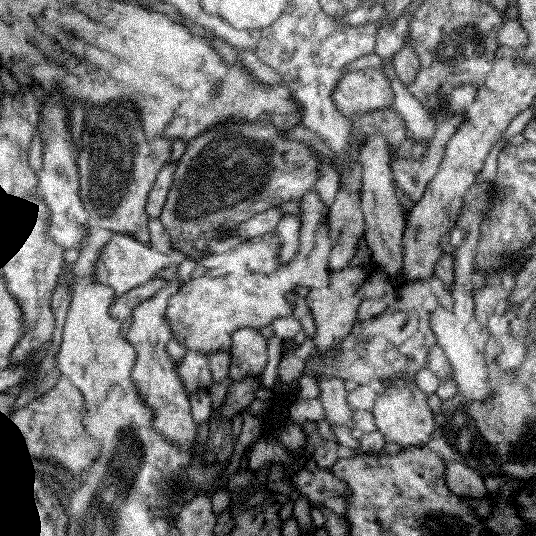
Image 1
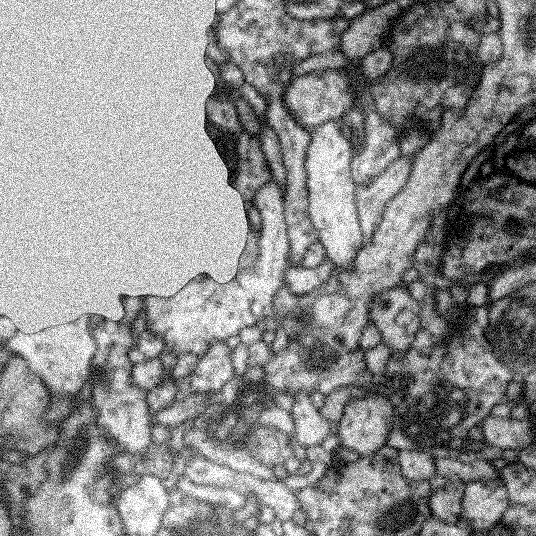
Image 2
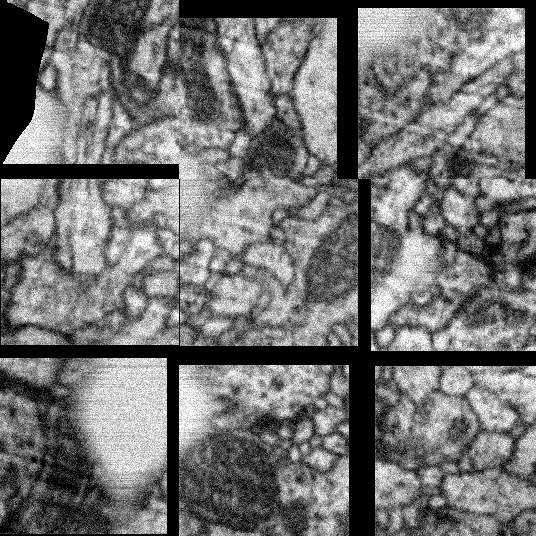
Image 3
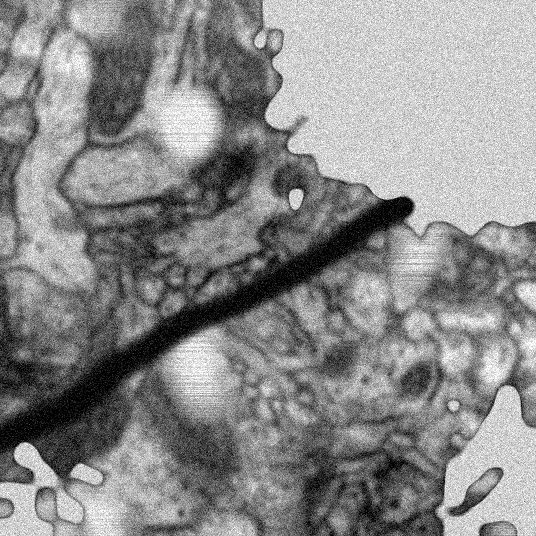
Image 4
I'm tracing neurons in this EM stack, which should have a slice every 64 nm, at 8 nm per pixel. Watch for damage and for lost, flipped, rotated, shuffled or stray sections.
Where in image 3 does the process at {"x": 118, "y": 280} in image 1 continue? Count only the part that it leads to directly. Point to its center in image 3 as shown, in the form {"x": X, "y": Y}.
{"x": 176, "y": 148}

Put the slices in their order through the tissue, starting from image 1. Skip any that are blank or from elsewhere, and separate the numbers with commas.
1, 2, 4, 3

